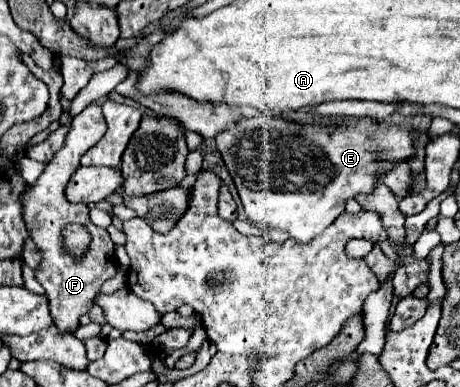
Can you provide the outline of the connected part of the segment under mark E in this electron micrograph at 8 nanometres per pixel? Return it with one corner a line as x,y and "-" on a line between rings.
259,113
239,119
229,129
217,133
215,145
233,177
247,219
255,225
283,229
299,243
309,243
345,211
349,199
355,199
359,193
373,193
381,175
415,155
415,135
415,129
381,125
375,119
359,119
351,127
323,127
293,123
283,113

